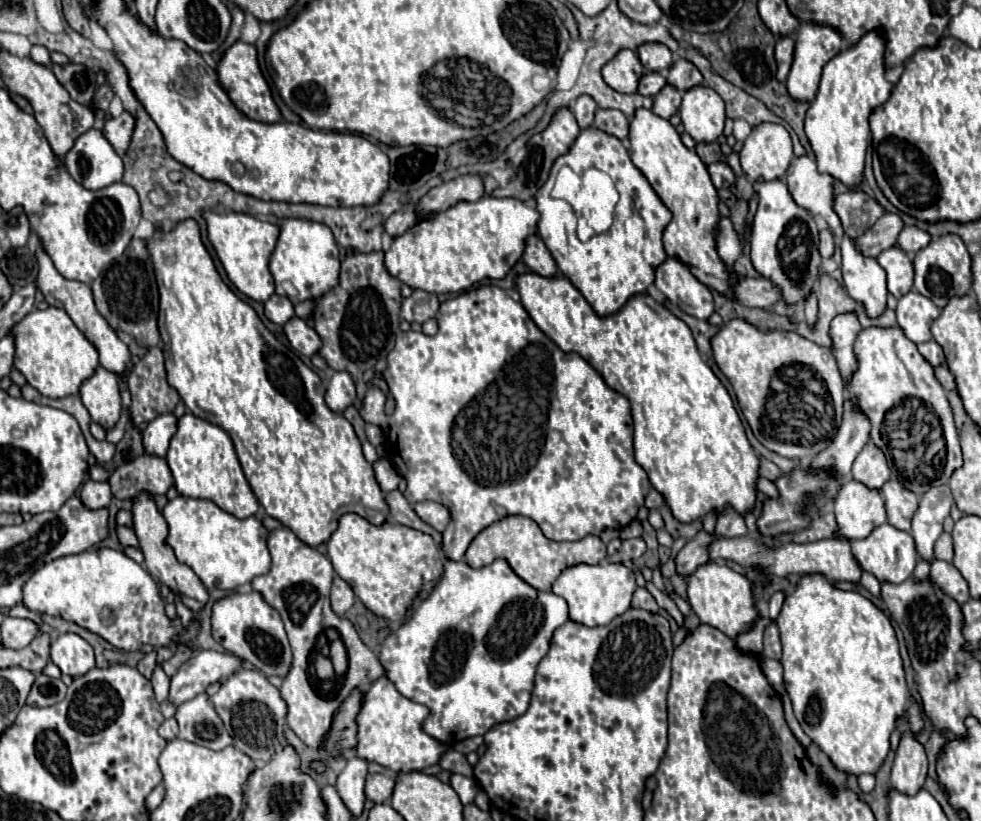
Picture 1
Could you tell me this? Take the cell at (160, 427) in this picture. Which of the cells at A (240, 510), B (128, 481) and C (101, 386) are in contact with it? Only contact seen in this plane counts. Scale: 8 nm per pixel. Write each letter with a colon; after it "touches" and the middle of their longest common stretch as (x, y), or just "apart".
A: touches (171, 437)
B: touches (155, 455)
C: apart

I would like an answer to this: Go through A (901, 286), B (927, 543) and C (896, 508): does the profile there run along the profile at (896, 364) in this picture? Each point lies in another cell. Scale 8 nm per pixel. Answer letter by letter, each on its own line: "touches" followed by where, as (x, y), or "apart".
A: apart
B: touches (927, 490)
C: touches (904, 486)

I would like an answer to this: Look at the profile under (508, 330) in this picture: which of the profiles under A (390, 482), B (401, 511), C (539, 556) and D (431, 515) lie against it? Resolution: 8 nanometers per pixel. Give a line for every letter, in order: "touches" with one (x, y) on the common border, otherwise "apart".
A: touches (393, 465)
B: touches (406, 500)
C: touches (538, 527)
D: touches (442, 505)

